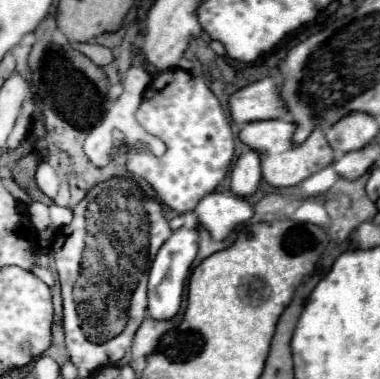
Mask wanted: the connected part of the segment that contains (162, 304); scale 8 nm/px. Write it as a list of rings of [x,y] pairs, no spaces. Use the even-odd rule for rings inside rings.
[[[179,228],[171,234],[171,238],[159,248],[153,266],[149,270],[149,306],[147,312],[153,320],[171,320],[179,308],[181,308],[181,298],[183,298],[183,290],[185,290],[185,282],[191,274],[191,264],[197,256],[197,248],[199,248],[199,232],[193,228]]]

